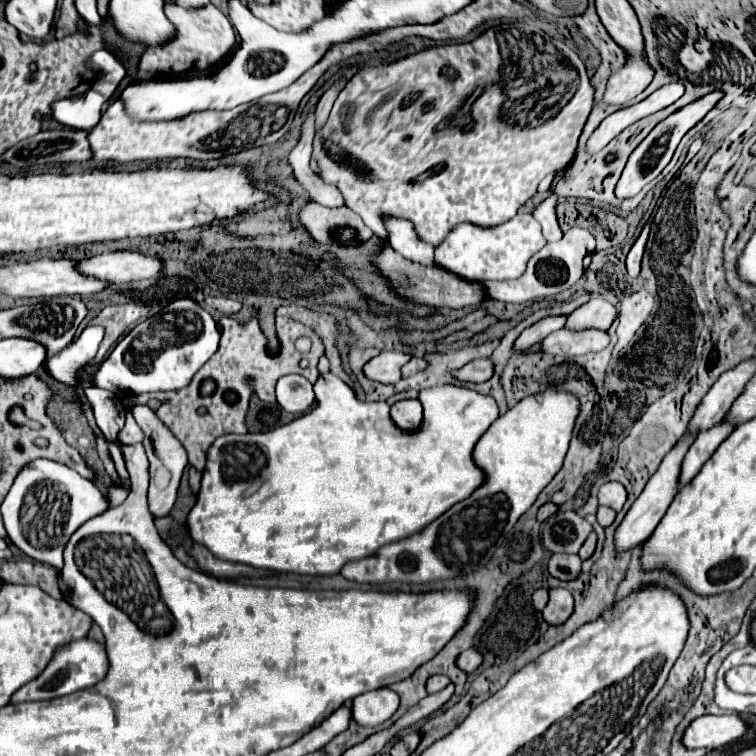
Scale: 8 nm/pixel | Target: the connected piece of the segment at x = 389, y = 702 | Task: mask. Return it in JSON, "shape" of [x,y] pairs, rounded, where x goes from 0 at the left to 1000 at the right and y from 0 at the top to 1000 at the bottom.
{"shape":[[[517,910],[483,915],[467,926],[467,952],[478,960],[504,960],[528,937],[528,921]]]}

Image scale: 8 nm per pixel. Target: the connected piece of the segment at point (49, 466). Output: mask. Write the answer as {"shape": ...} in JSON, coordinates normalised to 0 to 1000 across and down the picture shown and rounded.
{"shape":[[[49,608],[30,619],[1,669],[7,701],[15,717],[38,738],[67,746],[75,754],[83,751],[83,728],[94,706],[136,675],[139,656],[123,638],[107,632],[94,619],[65,608]]]}

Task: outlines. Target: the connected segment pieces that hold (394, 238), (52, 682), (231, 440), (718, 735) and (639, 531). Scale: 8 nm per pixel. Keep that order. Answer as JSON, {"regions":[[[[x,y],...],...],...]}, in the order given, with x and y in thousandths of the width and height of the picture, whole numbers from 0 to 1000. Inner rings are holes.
{"regions":[[[[509,288],[509,296],[517,304],[517,328],[522,333],[528,333],[533,341],[560,349],[560,352],[575,352],[575,341],[573,341],[573,328],[567,328],[567,323],[554,320],[552,310],[546,307],[546,299],[541,296],[541,291],[520,291],[520,288]]],[[[112,841],[112,844],[78,854],[73,860],[70,873],[62,878],[62,884],[46,899],[28,907],[20,915],[15,929],[22,931],[22,929],[46,929],[46,926],[67,926],[75,921],[89,921],[89,918],[112,913],[118,907],[126,907],[128,902],[134,902],[142,894],[142,889],[144,889],[144,870],[142,870],[139,852]]],[[[425,487],[422,495],[425,497],[422,497],[419,508],[414,509],[419,537],[411,545],[406,545],[403,550],[398,550],[377,563],[369,563],[358,571],[292,577],[276,593],[274,616],[269,622],[269,635],[266,635],[266,646],[261,653],[261,664],[247,683],[247,698],[250,698],[253,714],[271,720],[282,730],[282,735],[287,735],[290,741],[321,743],[335,751],[356,751],[356,754],[388,757],[388,759],[411,759],[411,762],[446,759],[448,751],[454,751],[454,746],[462,741],[485,738],[509,720],[554,706],[573,688],[578,688],[583,680],[589,680],[597,669],[620,659],[642,638],[642,624],[626,608],[626,593],[628,593],[631,582],[644,571],[644,566],[660,553],[660,537],[649,524],[642,524],[636,519],[628,519],[628,516],[607,511],[607,508],[583,508],[583,511],[562,513],[554,521],[554,529],[560,534],[560,558],[557,558],[554,569],[536,571],[520,561],[520,556],[515,550],[512,532],[475,532],[470,526],[470,519],[448,497],[438,495],[433,487]]],[[[927,947],[906,966],[903,984],[909,989],[956,989],[980,979],[991,960],[978,947]]],[[[909,571],[909,574],[903,574],[903,577],[896,582],[896,587],[888,593],[888,598],[880,603],[880,608],[874,611],[872,622],[861,630],[861,635],[856,638],[853,648],[851,648],[848,656],[840,661],[837,672],[829,677],[829,683],[824,685],[824,690],[819,693],[819,698],[816,698],[816,704],[813,704],[813,722],[816,722],[816,728],[832,728],[832,725],[837,725],[837,722],[853,717],[853,714],[864,706],[864,701],[869,698],[869,693],[874,690],[874,685],[880,683],[882,672],[888,669],[890,659],[896,656],[896,651],[898,651],[898,646],[901,646],[901,640],[898,640],[901,614],[903,614],[903,606],[906,606],[906,601],[909,601],[909,595],[914,593],[914,587],[917,587],[919,579],[922,579],[922,571]]]]}

